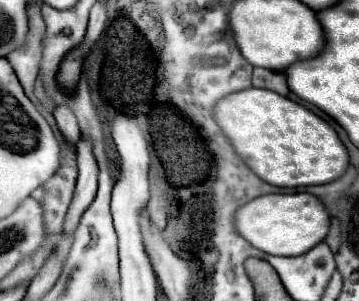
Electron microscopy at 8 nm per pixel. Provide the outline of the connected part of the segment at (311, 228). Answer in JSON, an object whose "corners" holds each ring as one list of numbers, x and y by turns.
{"corners":[[291,193,291,195,261,195,235,213,235,227,241,237,245,237,253,247,269,253,269,255,285,255,297,257,317,243,321,243,331,227,331,217,321,203,311,193]]}

